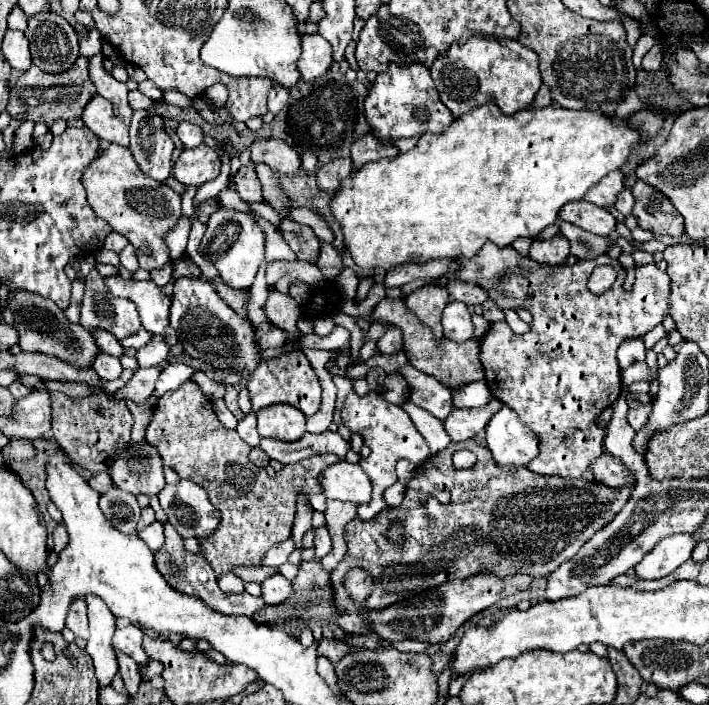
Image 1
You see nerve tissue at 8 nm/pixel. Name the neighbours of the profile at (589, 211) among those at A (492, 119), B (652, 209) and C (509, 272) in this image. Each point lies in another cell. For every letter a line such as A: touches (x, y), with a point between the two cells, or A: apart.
A: touches (566, 203)
B: apart
C: apart

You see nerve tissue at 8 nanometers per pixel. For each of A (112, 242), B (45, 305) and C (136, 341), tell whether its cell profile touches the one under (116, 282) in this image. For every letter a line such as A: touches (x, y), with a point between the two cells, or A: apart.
A: apart
B: apart
C: touches (146, 330)

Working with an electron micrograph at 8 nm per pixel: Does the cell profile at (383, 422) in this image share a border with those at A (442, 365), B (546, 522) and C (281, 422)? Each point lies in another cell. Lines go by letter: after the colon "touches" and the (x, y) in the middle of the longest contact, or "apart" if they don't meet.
A: apart
B: touches (373, 517)
C: apart

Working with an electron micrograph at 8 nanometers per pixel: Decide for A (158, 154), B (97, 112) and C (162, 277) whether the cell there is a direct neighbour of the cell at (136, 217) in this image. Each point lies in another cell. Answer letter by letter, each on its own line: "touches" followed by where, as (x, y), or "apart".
A: touches (140, 168)
B: touches (119, 144)
C: touches (161, 267)

